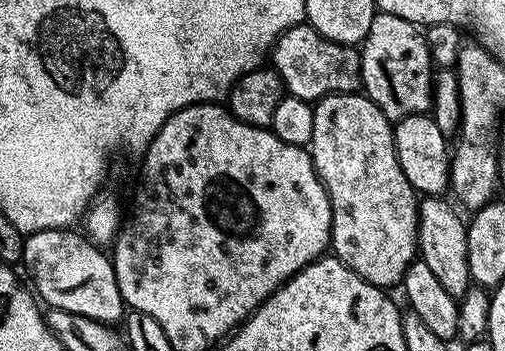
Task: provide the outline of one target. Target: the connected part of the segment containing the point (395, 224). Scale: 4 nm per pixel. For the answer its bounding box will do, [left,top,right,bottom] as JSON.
[310,92,420,290]

